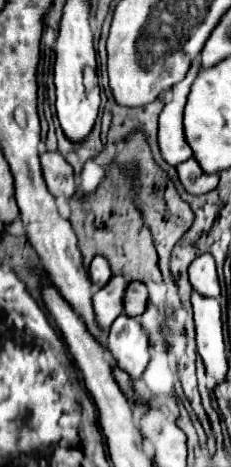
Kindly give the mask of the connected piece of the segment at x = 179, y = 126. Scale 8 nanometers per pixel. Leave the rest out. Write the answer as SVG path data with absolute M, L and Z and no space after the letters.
M195 62L191 66L191 70L187 72L187 76L175 88L171 88L173 100L163 108L163 112L159 116L161 156L173 168L193 156L191 148L187 146L187 142L183 138L183 122L181 120L183 120L183 108L185 108L185 100L189 94L189 86L195 80L197 72L199 72L199 64Z

